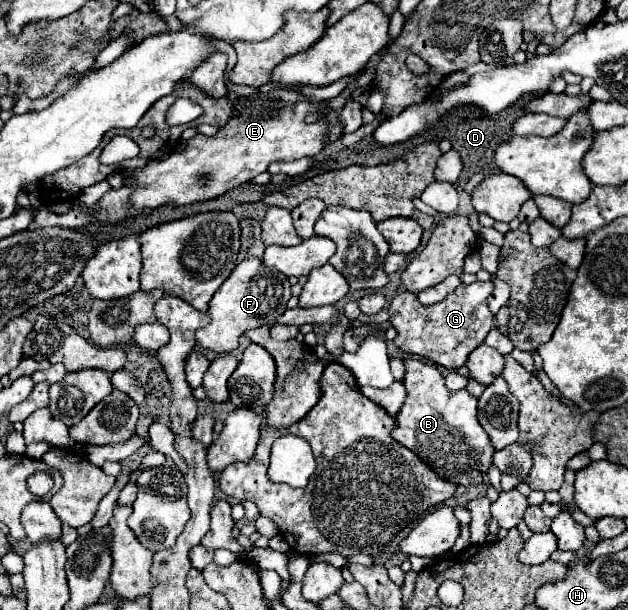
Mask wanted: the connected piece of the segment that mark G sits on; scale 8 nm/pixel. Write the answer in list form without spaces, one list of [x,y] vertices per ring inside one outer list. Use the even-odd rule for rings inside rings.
[[[492,280],[460,284],[442,302],[430,306],[422,306],[416,294],[412,292],[400,292],[388,306],[390,322],[398,330],[398,336],[394,338],[398,350],[406,354],[424,356],[448,370],[464,366],[468,354],[474,348],[478,348],[484,342],[490,328],[494,328],[494,314],[488,308],[488,296],[492,294],[492,290],[494,290]]]

